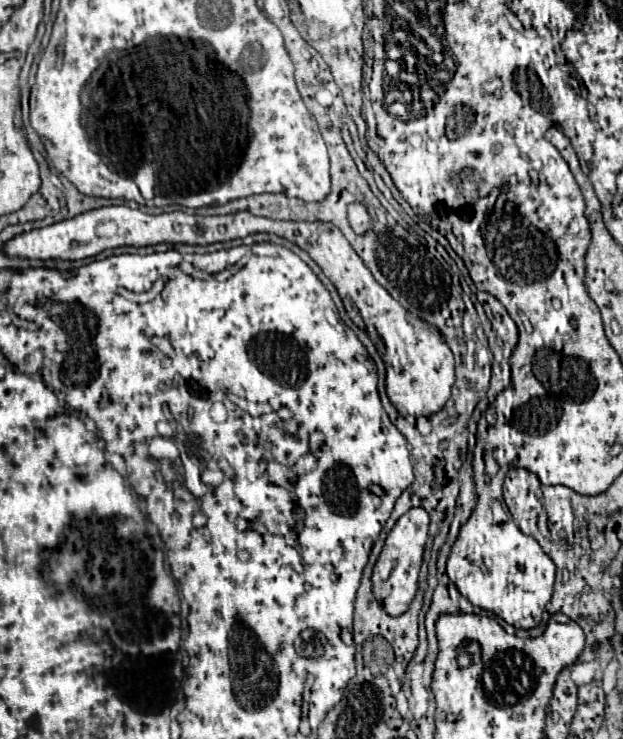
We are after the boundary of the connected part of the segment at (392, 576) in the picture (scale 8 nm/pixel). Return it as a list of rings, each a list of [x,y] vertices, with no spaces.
[[[410,508],[404,516],[398,518],[396,526],[386,536],[384,548],[374,564],[372,570],[372,592],[378,600],[378,604],[390,614],[398,616],[408,610],[408,604],[412,602],[412,596],[418,588],[418,572],[422,564],[422,552],[428,538],[428,512],[424,508]]]

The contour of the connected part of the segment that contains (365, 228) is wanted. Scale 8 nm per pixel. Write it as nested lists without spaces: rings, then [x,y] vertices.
[[[354,202],[348,206],[348,220],[350,220],[350,226],[356,234],[366,234],[372,230],[372,220],[370,220],[370,214],[368,214],[368,208],[360,202]]]

